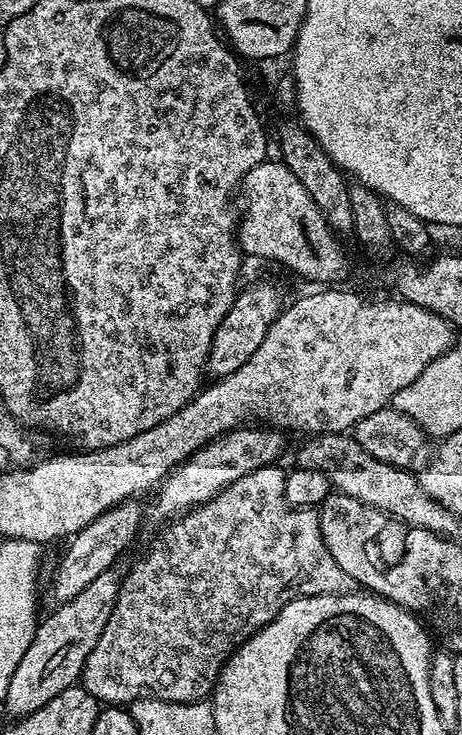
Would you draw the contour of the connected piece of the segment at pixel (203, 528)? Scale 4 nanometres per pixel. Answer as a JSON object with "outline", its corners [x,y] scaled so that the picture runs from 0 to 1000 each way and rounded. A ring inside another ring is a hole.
{"outline":[[[606,634],[561,637],[489,661],[470,675],[442,686],[426,686],[396,702],[383,702],[338,729],[338,736],[320,746],[320,752],[288,770],[279,778],[266,780],[255,803],[255,814],[247,824],[247,835],[238,835],[238,846],[229,846],[229,857],[221,857],[221,868],[212,868],[212,879],[195,884],[195,895],[182,902],[177,933],[206,952],[234,961],[284,961],[290,954],[307,951],[357,952],[387,958],[442,955],[457,948],[468,925],[485,902],[522,882],[552,860],[563,860],[613,827],[639,816],[643,811],[749,811],[773,804],[775,796],[714,754],[706,737],[693,725],[690,701],[673,690],[626,691],[615,682],[617,638]]]}

